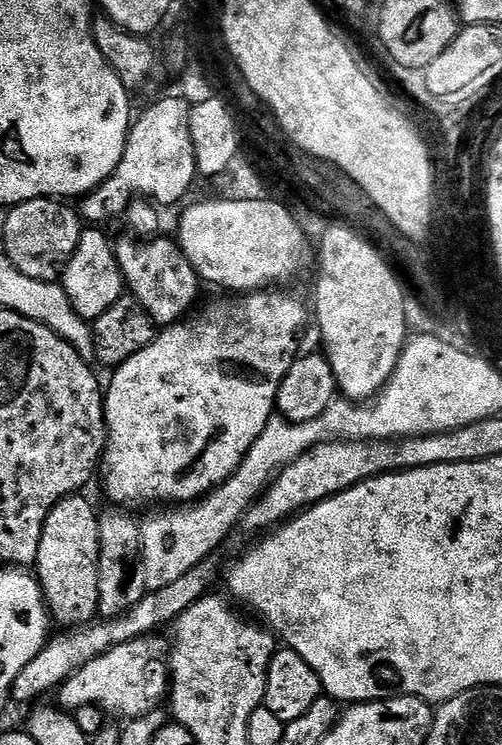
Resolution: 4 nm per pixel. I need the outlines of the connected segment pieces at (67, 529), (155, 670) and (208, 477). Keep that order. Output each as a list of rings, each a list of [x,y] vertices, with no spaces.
[[[84,494],[67,496],[46,518],[34,575],[44,591],[44,602],[53,621],[71,630],[95,621],[99,610],[100,512]]]
[[[160,634],[139,636],[86,662],[86,666],[79,668],[60,685],[59,707],[73,714],[80,707],[96,705],[105,713],[124,716],[125,721],[157,711],[170,692],[170,644],[162,637]]]
[[[261,290],[258,292],[249,292],[247,294],[236,294],[232,300],[216,300],[213,304],[208,304],[204,309],[193,311],[187,318],[175,323],[169,324],[157,335],[156,340],[150,346],[146,346],[146,350],[138,350],[138,354],[134,354],[134,358],[126,358],[126,362],[122,362],[119,368],[111,373],[112,381],[107,381],[106,391],[104,394],[104,417],[108,423],[108,444],[104,447],[102,457],[102,476],[104,472],[104,492],[112,499],[111,503],[116,506],[128,506],[124,504],[152,504],[155,500],[165,500],[168,506],[183,506],[193,503],[202,496],[207,496],[215,490],[222,482],[226,482],[238,470],[238,466],[246,458],[246,454],[250,450],[250,446],[254,446],[254,442],[262,434],[262,430],[266,430],[266,426],[270,422],[270,418],[276,412],[276,395],[282,386],[282,378],[286,378],[286,374],[290,370],[290,366],[295,362],[297,356],[301,355],[300,335],[304,332],[304,327],[310,324],[310,312],[304,309],[304,304],[296,296],[291,296],[288,290]]]

